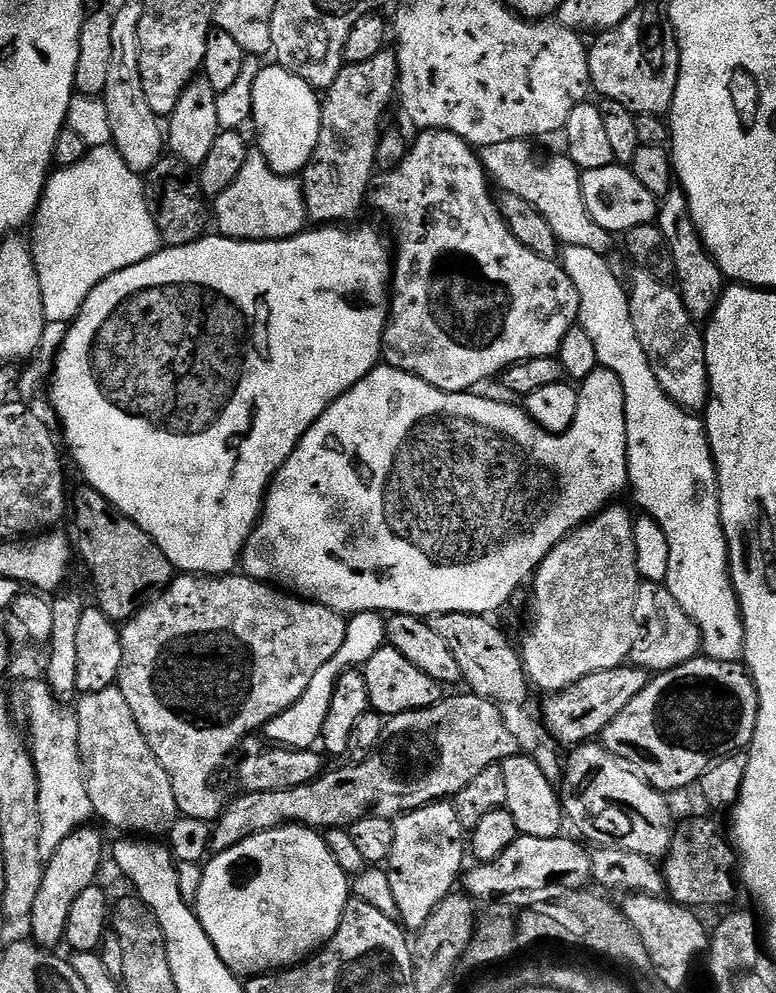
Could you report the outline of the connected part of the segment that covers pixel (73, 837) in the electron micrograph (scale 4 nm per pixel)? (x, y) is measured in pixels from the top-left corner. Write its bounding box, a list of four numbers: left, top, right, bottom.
[30,826,106,950]

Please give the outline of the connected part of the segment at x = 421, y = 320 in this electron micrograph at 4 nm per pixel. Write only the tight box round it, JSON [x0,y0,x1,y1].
[370,128,580,392]

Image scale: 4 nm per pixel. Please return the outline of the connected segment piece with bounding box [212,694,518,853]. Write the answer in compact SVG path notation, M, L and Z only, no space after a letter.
M448 694L434 706L387 717L382 738L370 758L366 758L366 762L345 763L345 768L336 768L333 772L325 771L318 779L302 786L294 786L290 790L240 792L233 800L231 797L224 805L223 814L212 824L212 852L225 852L254 834L281 828L283 824L303 824L306 828L317 830L347 830L362 818L392 820L427 804L454 798L463 788L470 786L470 781L482 774L486 766L499 764L517 755L518 741L515 731L504 725L503 715L505 716L505 713L497 705L481 696Z

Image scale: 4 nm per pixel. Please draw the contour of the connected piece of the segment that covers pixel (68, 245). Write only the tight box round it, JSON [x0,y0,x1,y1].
[30,94,162,326]

